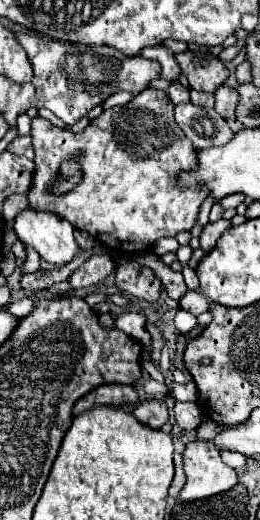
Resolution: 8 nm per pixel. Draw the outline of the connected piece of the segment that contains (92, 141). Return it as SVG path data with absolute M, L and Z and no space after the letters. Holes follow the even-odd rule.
M145 88L141 94L137 94L131 102L125 106L103 110L101 116L97 116L83 132L71 132L65 128L53 126L49 120L37 116L31 122L31 138L33 138L33 150L35 150L35 170L33 180L27 198L29 206L39 210L51 210L69 220L75 228L91 234L97 242L105 244L111 250L119 250L125 254L131 254L135 250L151 250L153 244L159 238L175 236L179 232L187 232L193 228L197 212L201 202L207 196L205 188L185 188L183 190L183 202L177 202L181 196L181 190L175 186L175 176L179 170L191 170L195 168L195 148L191 140L179 130L173 118L173 104L167 100L163 90L151 90ZM79 158L79 164L83 166L83 180L65 194L53 192L55 182L61 176L61 164L65 160Z

